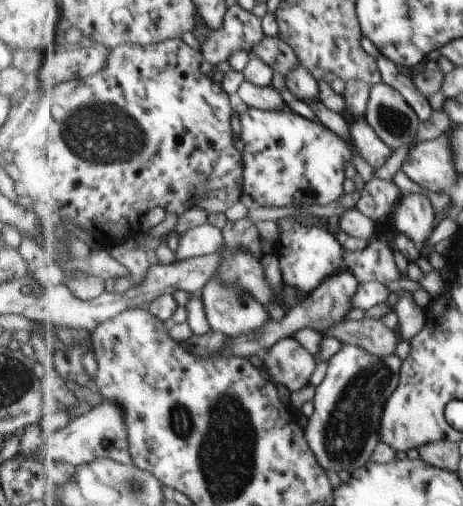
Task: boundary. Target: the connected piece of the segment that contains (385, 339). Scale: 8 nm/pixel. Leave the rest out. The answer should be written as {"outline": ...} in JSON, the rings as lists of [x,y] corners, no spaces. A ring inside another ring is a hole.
{"outline":[[[370,317],[356,321],[346,320],[322,333],[325,337],[334,337],[344,344],[360,346],[381,358],[394,355],[400,340],[398,332],[390,329],[382,320]]]}

